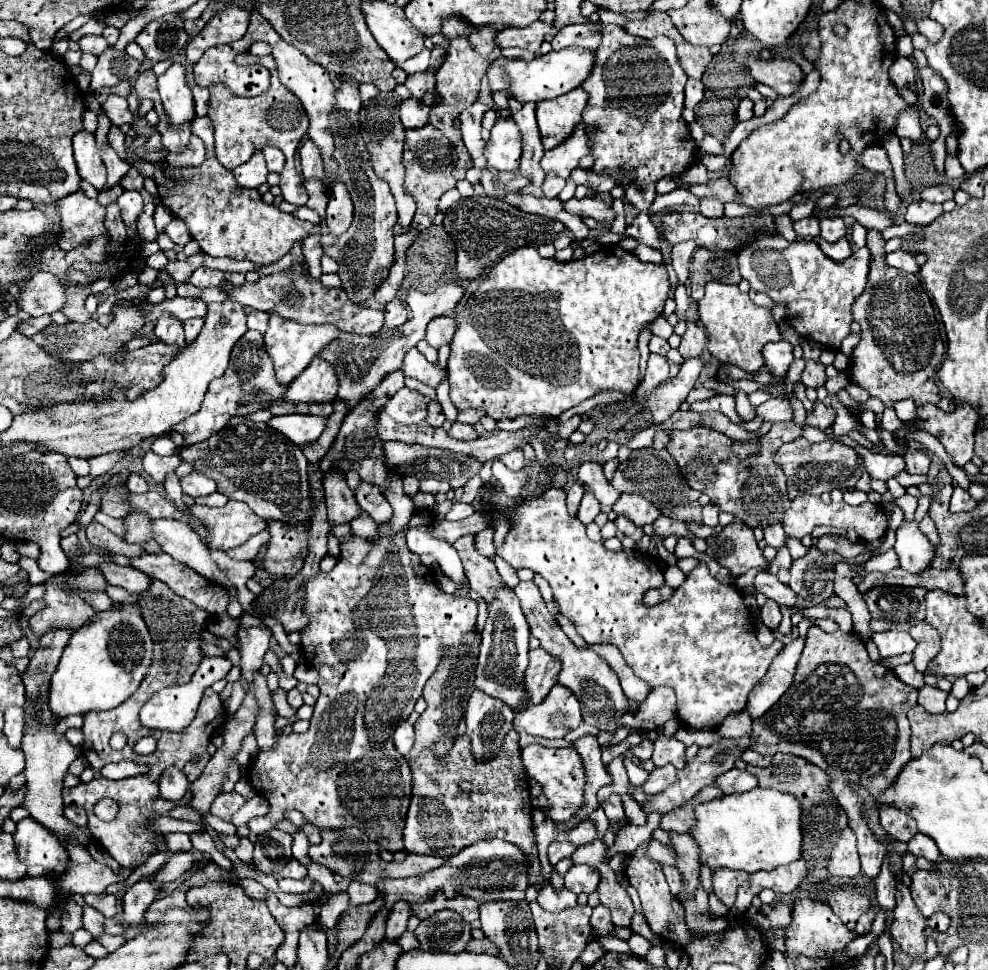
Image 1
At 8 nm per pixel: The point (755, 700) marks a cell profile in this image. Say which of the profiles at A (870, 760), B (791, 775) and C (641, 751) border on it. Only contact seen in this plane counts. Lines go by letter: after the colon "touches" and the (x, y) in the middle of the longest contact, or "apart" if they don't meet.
A: touches (793, 677)
B: apart
C: apart

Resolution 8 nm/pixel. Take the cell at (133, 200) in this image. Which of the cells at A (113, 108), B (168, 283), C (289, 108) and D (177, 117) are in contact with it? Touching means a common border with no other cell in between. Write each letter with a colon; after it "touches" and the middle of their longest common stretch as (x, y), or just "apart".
A: apart
B: apart
C: apart
D: apart

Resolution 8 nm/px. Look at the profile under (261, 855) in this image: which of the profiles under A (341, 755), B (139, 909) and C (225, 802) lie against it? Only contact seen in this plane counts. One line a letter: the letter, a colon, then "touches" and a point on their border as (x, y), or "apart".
A: touches (265, 831)
B: apart
C: apart

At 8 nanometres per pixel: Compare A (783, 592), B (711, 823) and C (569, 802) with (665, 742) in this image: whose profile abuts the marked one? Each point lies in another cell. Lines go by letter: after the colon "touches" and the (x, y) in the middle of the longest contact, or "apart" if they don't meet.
A: apart
B: apart
C: apart

